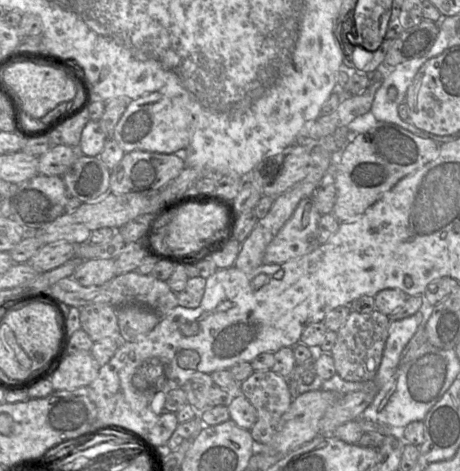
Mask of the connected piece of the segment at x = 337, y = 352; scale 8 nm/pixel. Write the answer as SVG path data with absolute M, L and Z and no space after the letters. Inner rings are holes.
M375 309L371 312L350 312L337 331L335 344L330 351L336 373L343 380L364 382L375 378L388 338L389 323L390 318Z

